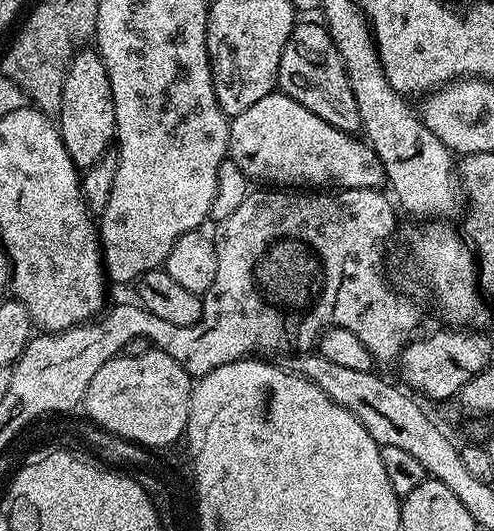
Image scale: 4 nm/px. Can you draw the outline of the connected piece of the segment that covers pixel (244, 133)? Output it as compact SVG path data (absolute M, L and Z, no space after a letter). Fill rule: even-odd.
M273 93L262 97L255 105L250 105L242 113L231 116L228 129L228 158L242 169L249 180L261 179L264 185L283 185L288 189L324 189L331 185L336 189L380 189L386 180L382 161L369 147L363 138L355 134L336 129L318 113L310 113L306 105L298 105L290 96L283 93Z

